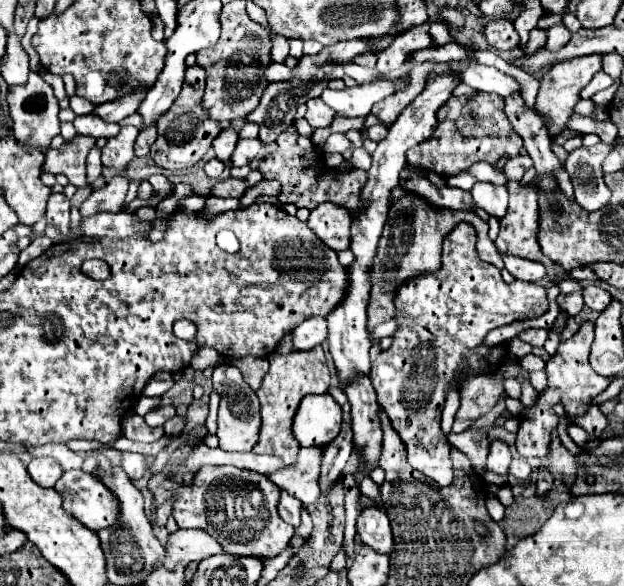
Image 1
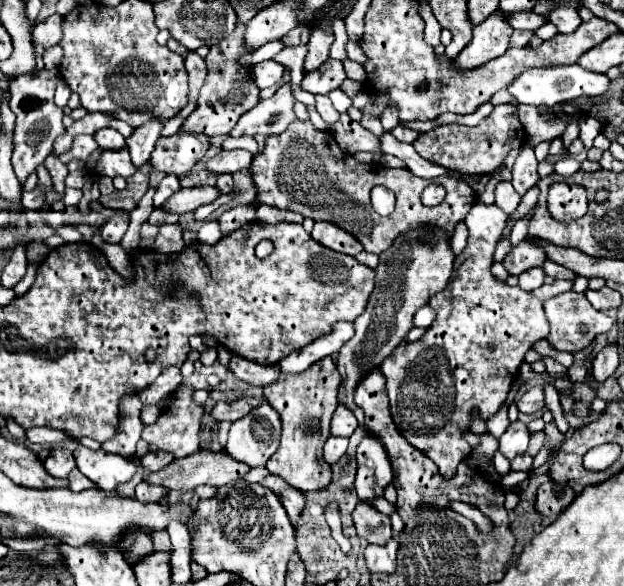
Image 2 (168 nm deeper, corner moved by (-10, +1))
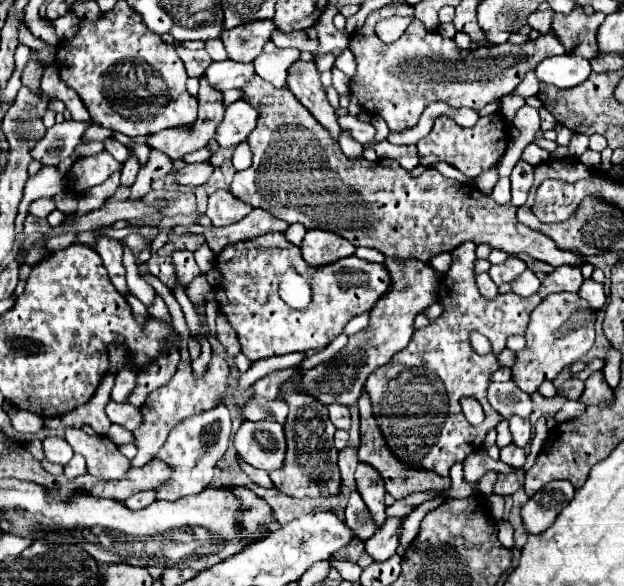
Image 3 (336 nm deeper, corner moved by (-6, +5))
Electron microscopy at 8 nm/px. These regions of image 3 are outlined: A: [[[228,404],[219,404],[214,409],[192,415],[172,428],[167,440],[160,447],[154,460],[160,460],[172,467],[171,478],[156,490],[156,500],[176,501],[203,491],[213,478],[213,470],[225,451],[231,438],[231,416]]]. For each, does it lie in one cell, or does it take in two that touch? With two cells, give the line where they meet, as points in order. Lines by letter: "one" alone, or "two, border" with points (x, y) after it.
A: one

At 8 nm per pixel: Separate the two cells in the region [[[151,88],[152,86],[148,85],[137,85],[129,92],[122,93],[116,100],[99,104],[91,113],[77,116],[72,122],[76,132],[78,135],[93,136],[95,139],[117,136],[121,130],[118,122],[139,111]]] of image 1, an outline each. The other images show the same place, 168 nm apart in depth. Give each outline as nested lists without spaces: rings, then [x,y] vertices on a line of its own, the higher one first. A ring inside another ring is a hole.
[[[137,85],[129,92],[122,93],[122,96],[117,97],[116,100],[99,104],[95,108],[94,114],[108,122],[121,122],[127,116],[139,111],[145,96],[148,96],[151,88],[152,86],[148,85]]]
[[[94,111],[83,114],[83,116],[77,116],[72,123],[78,135],[93,136],[95,139],[113,138],[121,130],[119,123],[102,120],[100,116],[94,114]]]

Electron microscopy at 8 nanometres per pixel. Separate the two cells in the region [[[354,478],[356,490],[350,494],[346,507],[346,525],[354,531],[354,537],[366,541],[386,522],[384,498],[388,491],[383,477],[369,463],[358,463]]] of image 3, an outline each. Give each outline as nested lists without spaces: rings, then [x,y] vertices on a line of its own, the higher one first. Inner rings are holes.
[[[369,463],[357,464],[355,474],[356,490],[371,511],[372,520],[376,526],[383,526],[386,522],[385,494],[388,493],[384,486],[383,477]]]
[[[357,490],[352,491],[346,507],[346,525],[354,531],[354,537],[366,541],[377,532],[378,526],[372,520],[371,511]]]

